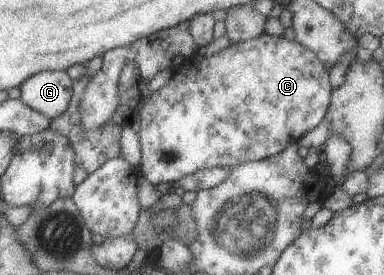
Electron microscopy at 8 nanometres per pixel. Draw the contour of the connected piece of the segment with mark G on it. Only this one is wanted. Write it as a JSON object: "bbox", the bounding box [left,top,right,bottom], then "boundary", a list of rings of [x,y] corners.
{"bbox":[21,70,73,121],"boundary":[[[66,70],[38,72],[21,85],[21,99],[50,121],[64,115],[73,98],[72,77]]]}

